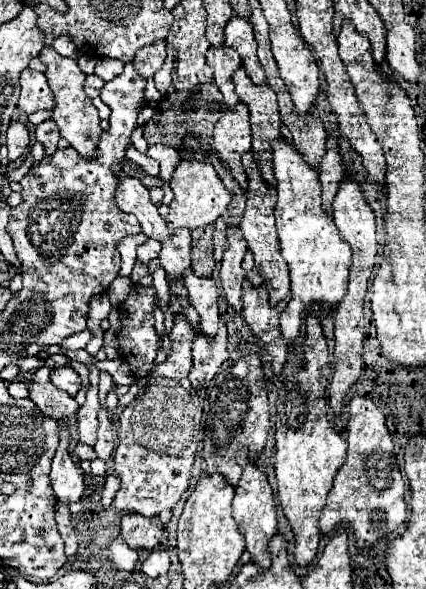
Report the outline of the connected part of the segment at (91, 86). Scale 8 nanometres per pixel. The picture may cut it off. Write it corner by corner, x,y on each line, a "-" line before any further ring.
95,74
87,76
87,80
85,80
85,92
87,92
91,98
97,98
103,86
105,86
105,82
103,82
99,76
95,76

